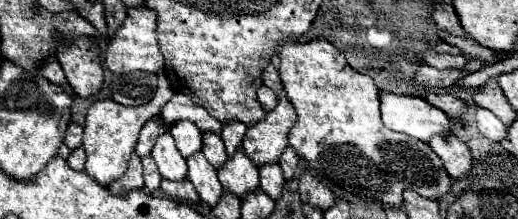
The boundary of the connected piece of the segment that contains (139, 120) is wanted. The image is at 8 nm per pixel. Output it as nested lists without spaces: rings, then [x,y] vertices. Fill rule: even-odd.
[[[159,72],[159,88],[157,88],[157,94],[145,106],[131,108],[131,106],[121,106],[115,100],[99,100],[99,102],[91,104],[91,108],[87,110],[85,134],[83,134],[83,148],[87,152],[85,172],[89,176],[93,176],[103,186],[107,186],[113,180],[119,180],[125,174],[129,156],[133,154],[133,148],[137,144],[139,130],[143,128],[143,124],[147,120],[151,120],[153,116],[161,114],[161,108],[169,102],[171,96],[173,96],[173,86],[167,80],[167,76],[163,72]]]

